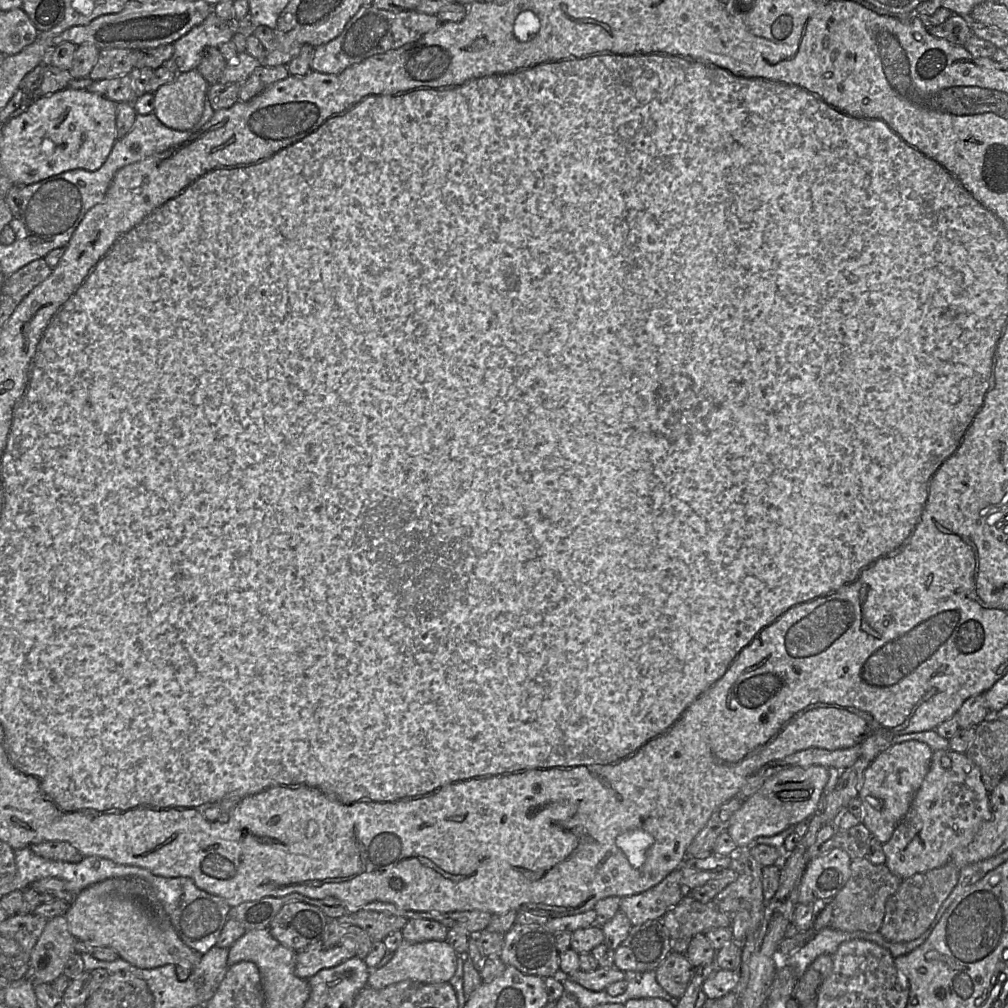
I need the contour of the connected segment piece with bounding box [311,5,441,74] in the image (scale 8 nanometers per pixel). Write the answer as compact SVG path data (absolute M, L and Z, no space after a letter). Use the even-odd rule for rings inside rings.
M373 5L362 7L346 23L343 31L333 40L315 48L311 70L325 74L340 74L346 68L365 59L415 42L441 24L436 15L415 10L392 12Z

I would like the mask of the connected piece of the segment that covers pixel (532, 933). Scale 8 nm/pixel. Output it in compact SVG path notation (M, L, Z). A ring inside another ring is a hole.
M515 923L505 933L500 959L526 975L558 977L559 952L555 935L537 924Z

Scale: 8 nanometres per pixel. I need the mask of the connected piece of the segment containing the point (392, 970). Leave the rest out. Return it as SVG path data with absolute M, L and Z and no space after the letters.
M404 940L385 966L370 972L367 986L379 990L405 980L424 984L449 982L456 971L457 957L457 953L446 940L420 943Z

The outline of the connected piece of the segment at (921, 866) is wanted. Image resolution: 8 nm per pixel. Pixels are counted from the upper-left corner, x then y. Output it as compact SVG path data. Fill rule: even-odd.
M936 750L933 751L931 757L931 764L928 773L926 774L919 790L917 791L911 806L904 816L902 821L896 826L890 840L882 844L883 852L886 856L885 865L888 869L899 877L901 880L909 878L917 873L924 873L929 870L942 867L950 861L951 854L958 848L968 845L974 838L975 834L981 827L981 825L990 819L990 803L989 803L989 792L986 790L979 768L966 756L965 753L958 753L952 750ZM941 756L948 756L951 760L949 768L944 768L941 765Z

